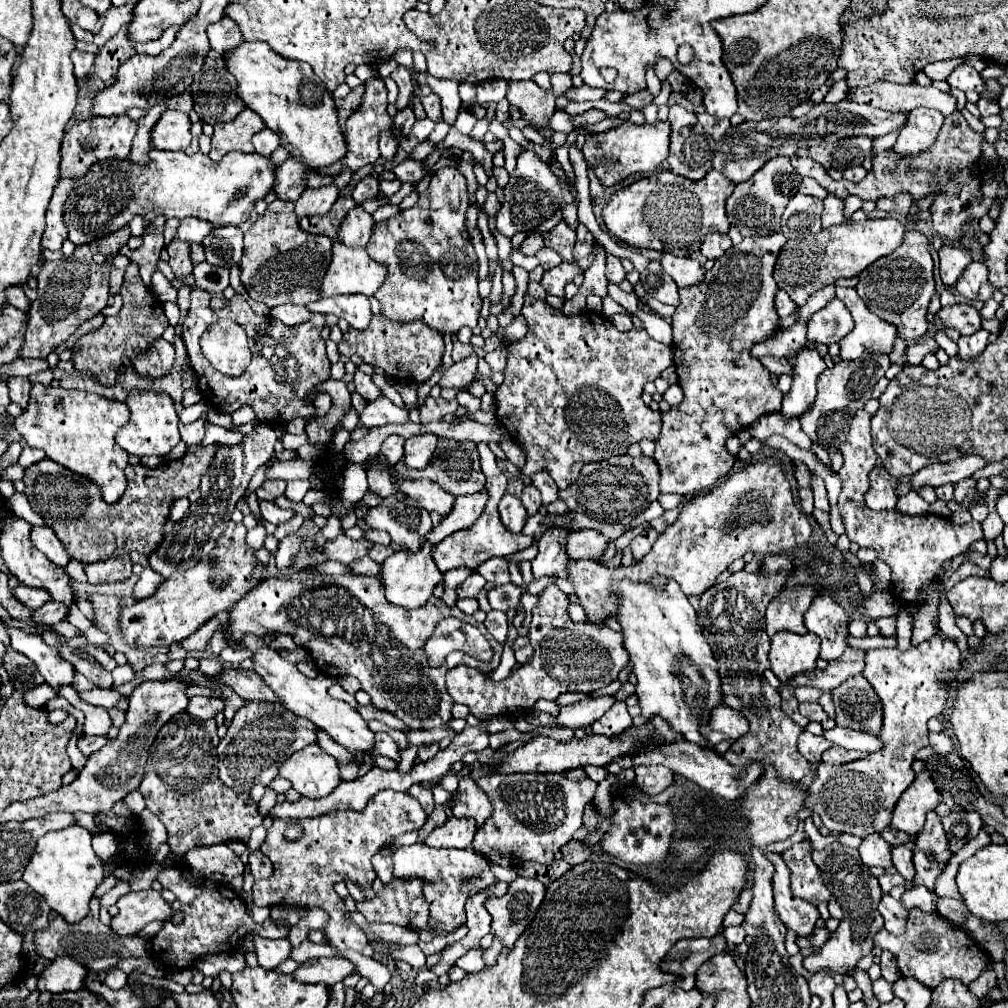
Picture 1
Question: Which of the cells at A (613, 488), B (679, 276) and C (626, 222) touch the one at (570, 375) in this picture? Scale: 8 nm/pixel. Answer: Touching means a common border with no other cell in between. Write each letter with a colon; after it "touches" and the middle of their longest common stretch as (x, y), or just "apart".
A: touches (592, 462)
B: apart
C: apart

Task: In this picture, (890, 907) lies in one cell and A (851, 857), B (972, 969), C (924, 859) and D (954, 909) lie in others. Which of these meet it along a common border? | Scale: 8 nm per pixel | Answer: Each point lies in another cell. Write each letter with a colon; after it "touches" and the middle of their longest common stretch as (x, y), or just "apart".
A: touches (880, 912)
B: touches (901, 933)
C: apart
D: apart

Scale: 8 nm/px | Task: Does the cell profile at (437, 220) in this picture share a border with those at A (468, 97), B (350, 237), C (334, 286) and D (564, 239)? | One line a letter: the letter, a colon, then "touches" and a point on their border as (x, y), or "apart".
A: apart
B: touches (370, 235)
C: touches (381, 262)
D: apart

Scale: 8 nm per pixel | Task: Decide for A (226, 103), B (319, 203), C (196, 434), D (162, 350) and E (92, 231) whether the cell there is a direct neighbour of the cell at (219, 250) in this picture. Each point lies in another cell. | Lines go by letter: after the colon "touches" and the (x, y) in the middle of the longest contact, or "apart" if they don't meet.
A: apart
B: apart
C: apart
D: apart
E: touches (227, 225)

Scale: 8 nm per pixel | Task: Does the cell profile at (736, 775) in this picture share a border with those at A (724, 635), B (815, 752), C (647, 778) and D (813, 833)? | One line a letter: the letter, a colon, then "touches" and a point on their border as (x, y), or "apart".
A: touches (757, 760)
B: apart
C: touches (658, 764)
D: apart

